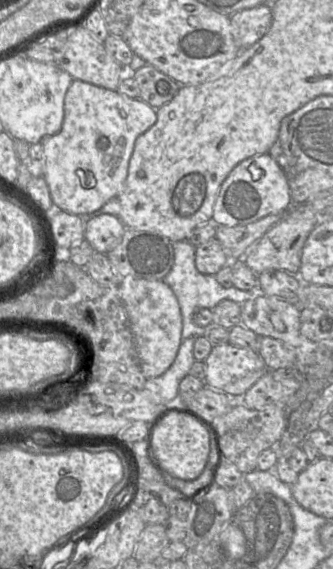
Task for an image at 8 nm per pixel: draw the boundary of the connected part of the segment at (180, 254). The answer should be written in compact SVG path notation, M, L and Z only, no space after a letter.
M186 240L175 241L172 245L174 249L174 263L163 281L172 289L180 306L183 318L182 340L192 337L206 336L206 332L209 328L198 326L192 320L192 316L196 309L212 309L223 300L242 303L263 294L259 288L243 291L234 286L230 288L223 287L214 275L202 274L197 270L195 266L195 245L190 244Z

